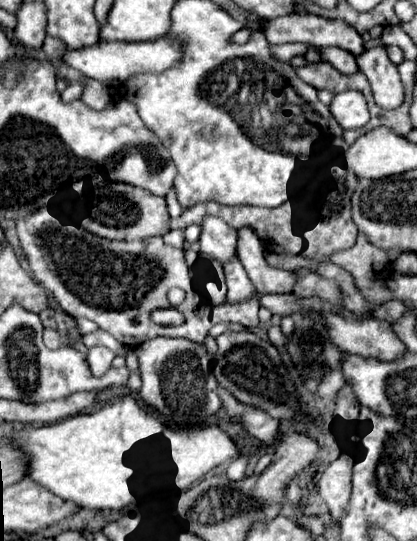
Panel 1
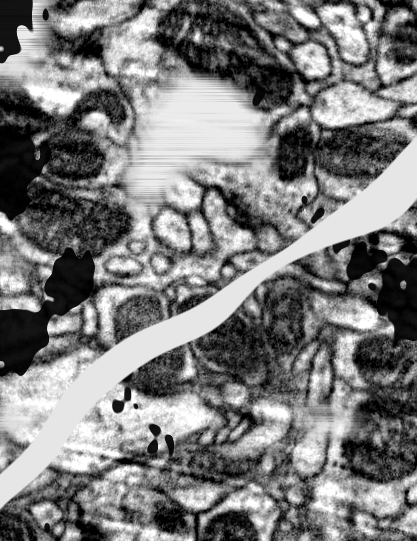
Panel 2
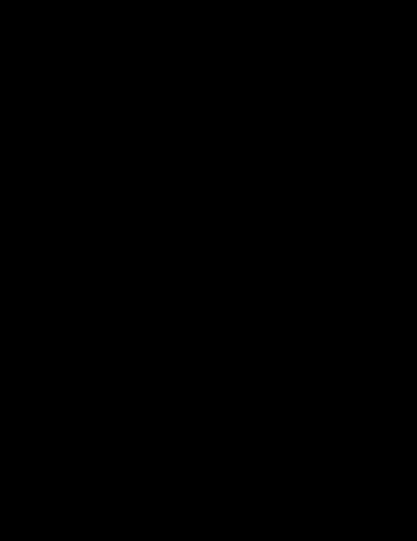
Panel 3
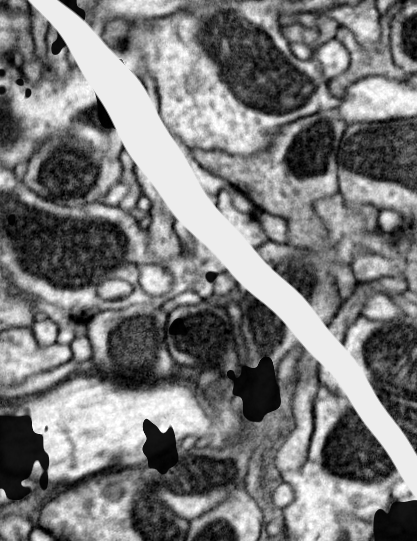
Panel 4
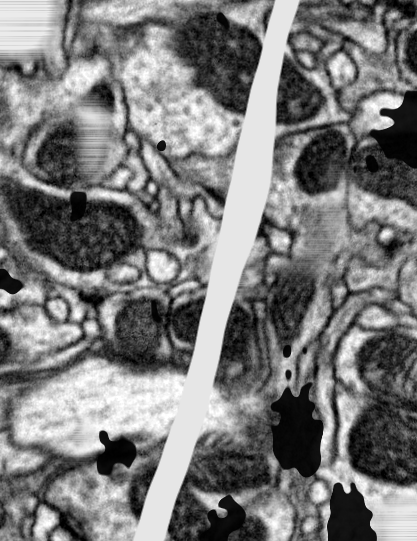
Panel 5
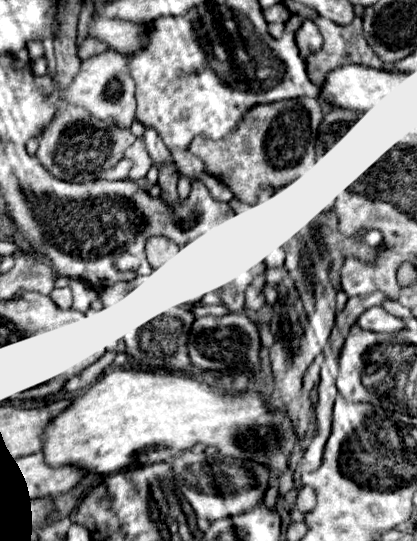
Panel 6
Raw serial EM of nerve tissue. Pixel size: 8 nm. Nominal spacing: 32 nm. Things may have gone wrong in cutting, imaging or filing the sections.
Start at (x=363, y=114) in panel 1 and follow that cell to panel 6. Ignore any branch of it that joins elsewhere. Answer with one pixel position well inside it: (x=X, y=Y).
(x=309, y=39)

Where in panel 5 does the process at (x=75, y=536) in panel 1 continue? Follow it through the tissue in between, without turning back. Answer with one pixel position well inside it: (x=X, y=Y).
(x=19, y=506)

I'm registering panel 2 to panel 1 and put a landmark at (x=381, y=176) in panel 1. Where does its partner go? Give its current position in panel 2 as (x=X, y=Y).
(x=341, y=129)

